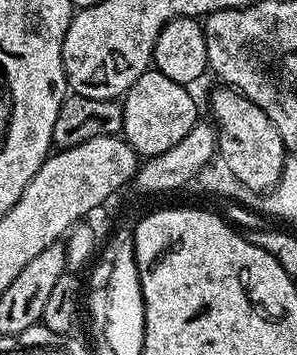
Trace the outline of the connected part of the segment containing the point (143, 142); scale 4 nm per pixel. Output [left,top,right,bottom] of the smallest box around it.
[122,67,197,158]

